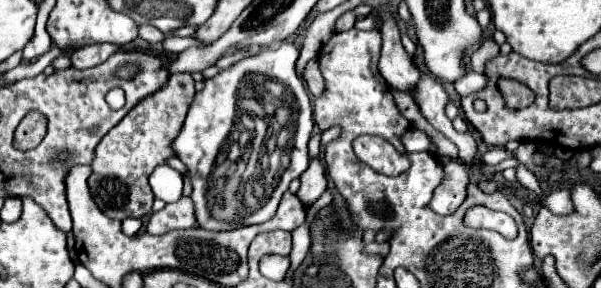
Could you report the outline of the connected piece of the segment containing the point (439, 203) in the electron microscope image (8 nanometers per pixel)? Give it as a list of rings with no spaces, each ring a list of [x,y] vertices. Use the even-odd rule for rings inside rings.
[[[457,163],[445,165],[443,171],[445,171],[445,179],[434,190],[429,206],[439,215],[451,215],[465,201],[469,175],[467,169]]]

